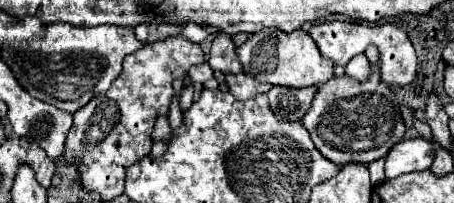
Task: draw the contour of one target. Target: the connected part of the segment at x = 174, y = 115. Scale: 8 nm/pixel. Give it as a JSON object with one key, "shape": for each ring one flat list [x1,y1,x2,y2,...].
{"shape":[[177,95,171,97,171,105,169,105,169,115,167,115,167,119,169,119,171,129,177,129,179,125,181,125,181,107,179,107]]}

